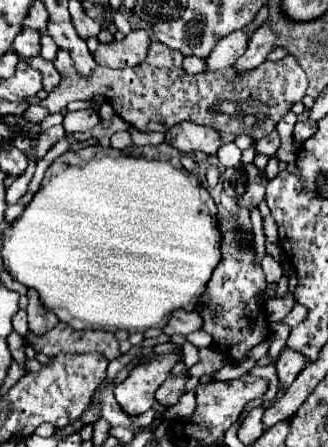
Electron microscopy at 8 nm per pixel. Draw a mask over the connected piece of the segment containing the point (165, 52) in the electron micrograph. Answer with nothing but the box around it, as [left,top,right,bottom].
[24,41,309,145]

